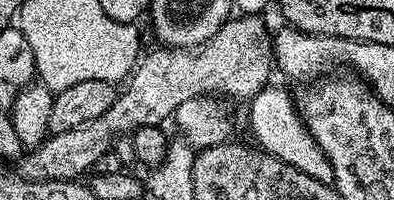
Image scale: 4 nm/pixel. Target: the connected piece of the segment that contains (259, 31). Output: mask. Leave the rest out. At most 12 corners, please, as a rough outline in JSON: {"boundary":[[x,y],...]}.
{"boundary":[[238,16],[226,42],[139,57],[112,108],[23,153],[21,176],[93,171],[112,136],[162,126],[184,100],[253,98],[272,38]]}

